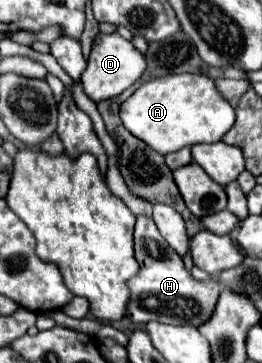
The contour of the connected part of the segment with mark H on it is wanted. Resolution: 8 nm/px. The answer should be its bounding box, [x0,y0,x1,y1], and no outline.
[126,216,222,326]

